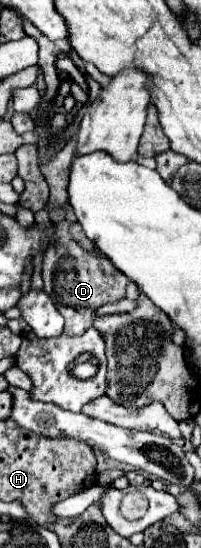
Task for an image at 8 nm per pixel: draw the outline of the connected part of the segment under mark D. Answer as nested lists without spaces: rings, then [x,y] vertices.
[[[65,203],[65,221],[53,225],[51,245],[43,257],[43,281],[45,291],[51,295],[59,313],[65,319],[65,333],[81,335],[93,325],[95,311],[101,305],[117,303],[125,297],[127,277],[121,271],[117,271],[105,255],[85,251],[69,233],[69,227],[73,223],[77,223],[77,219],[73,215],[71,205]]]

